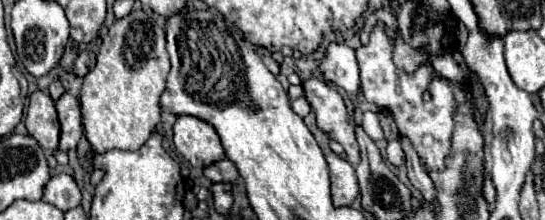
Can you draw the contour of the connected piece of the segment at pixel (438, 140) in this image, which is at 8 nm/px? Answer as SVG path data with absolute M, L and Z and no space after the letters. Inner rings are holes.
M377 21L371 31L371 39L365 47L357 49L357 61L361 69L361 91L365 99L377 105L381 111L389 111L397 123L399 135L407 137L421 159L423 171L443 171L445 159L451 155L451 137L455 129L455 111L457 111L457 97L453 93L451 83L437 75L431 61L423 61L417 65L413 73L405 73L393 61L393 47L395 39L387 35L387 25ZM429 91L429 99L423 99L423 93Z

